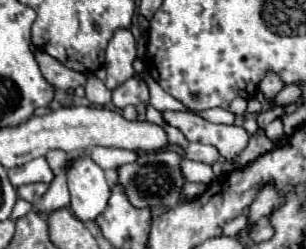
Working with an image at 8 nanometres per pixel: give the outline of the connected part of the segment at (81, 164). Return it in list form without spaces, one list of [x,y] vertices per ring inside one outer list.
[[[80,155],[66,165],[66,177],[74,215],[80,221],[94,221],[106,209],[110,197],[104,171],[88,155]]]

